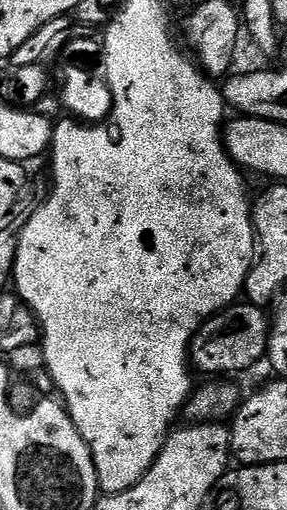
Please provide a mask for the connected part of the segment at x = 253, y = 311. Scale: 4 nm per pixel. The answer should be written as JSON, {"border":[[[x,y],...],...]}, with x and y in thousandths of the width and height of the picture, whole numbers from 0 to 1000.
{"border":[[[822,592],[801,604],[749,620],[732,620],[714,633],[679,651],[679,661],[666,665],[659,676],[659,714],[683,731],[725,729],[725,739],[777,741],[787,729],[847,729],[857,722],[875,722],[906,704],[909,708],[930,694],[930,667],[944,661],[944,627],[913,602],[871,592]]]}

